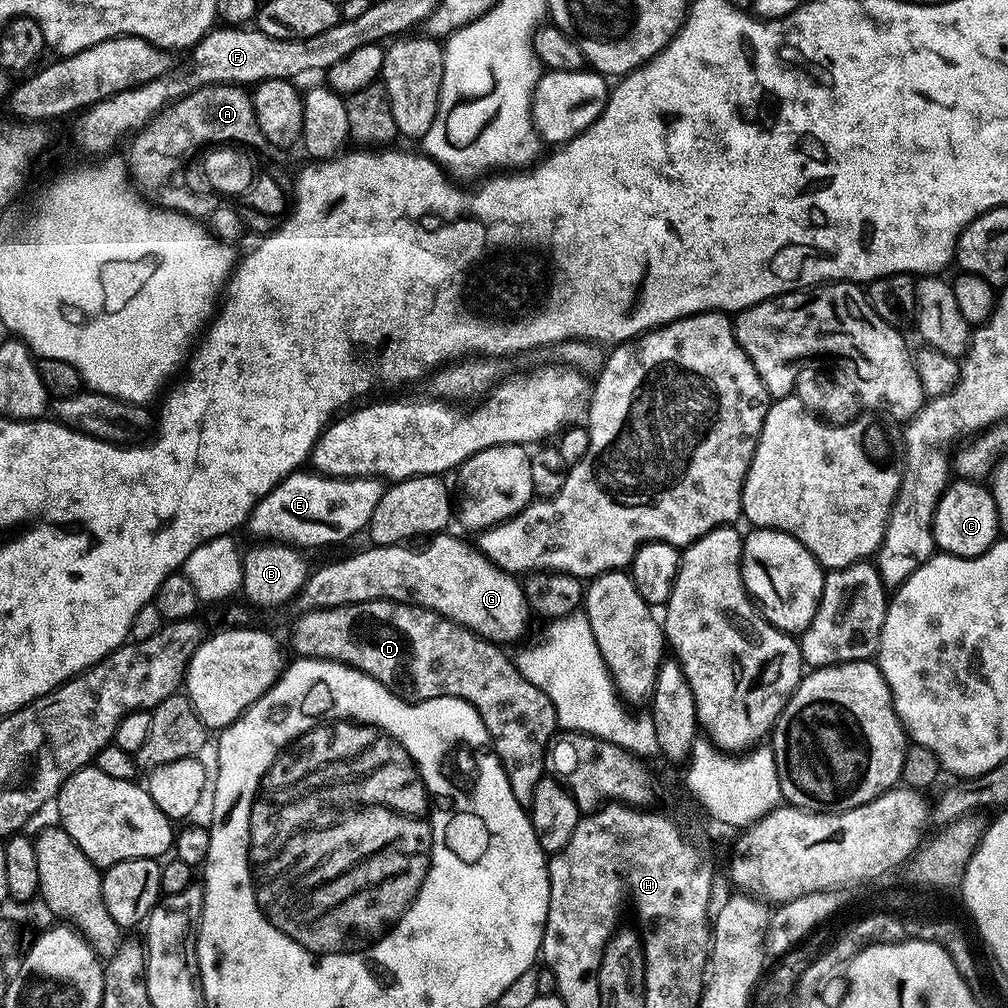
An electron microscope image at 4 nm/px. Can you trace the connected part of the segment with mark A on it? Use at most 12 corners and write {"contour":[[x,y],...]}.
{"contour":[[243,87],[175,100],[131,141],[130,176],[151,203],[192,208],[180,180],[204,140],[261,134]]}

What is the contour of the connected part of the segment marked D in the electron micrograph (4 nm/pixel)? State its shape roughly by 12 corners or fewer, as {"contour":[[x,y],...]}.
{"contour":[[419,604],[300,612],[292,648],[413,702],[478,710],[522,805],[550,698],[501,645]]}

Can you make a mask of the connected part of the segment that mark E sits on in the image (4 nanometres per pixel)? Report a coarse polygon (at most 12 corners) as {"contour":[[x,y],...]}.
{"contour":[[290,473],[257,502],[257,541],[301,550],[367,529],[385,485]]}

